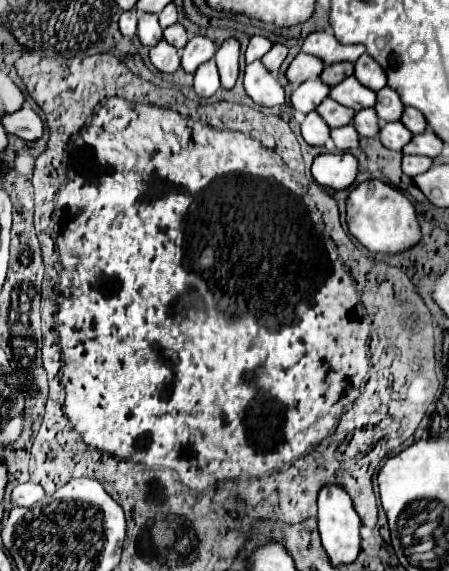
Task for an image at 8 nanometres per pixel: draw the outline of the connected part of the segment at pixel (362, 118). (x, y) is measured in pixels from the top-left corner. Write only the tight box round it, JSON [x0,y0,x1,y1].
[354,108,380,136]

